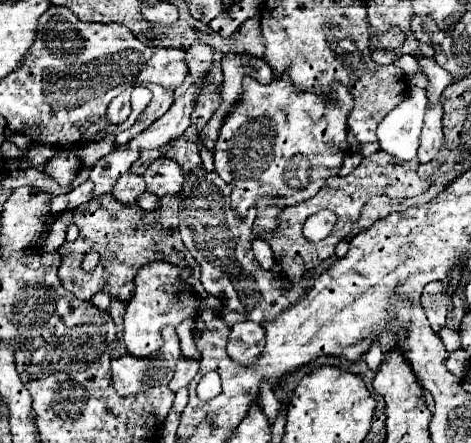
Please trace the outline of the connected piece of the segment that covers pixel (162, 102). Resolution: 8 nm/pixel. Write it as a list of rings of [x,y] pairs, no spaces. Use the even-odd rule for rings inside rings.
[[[142,83],[140,85],[152,91],[152,101],[150,101],[148,107],[140,113],[140,117],[138,117],[138,121],[132,125],[132,129],[128,129],[128,131],[124,131],[124,133],[120,133],[120,135],[116,137],[116,139],[118,139],[116,145],[128,143],[132,137],[136,137],[136,133],[142,133],[144,129],[148,129],[148,127],[154,123],[154,119],[160,119],[160,117],[168,111],[168,107],[174,103],[174,91],[164,89],[164,87],[160,87],[160,85],[154,83]]]

